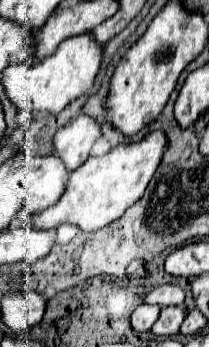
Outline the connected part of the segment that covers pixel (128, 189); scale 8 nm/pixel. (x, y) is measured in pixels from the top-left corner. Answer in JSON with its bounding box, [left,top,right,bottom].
[18,131,166,233]

